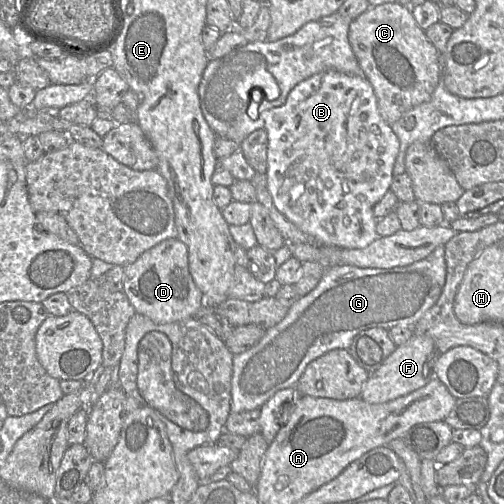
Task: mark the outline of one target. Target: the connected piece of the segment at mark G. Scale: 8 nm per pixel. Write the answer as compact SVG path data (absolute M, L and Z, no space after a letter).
M439 245L427 257L407 266L383 269L339 265L327 268L317 286L299 298L278 324L267 329L252 348L233 356L231 412L261 408L279 390L294 387L310 362L333 349L348 350L354 337L364 330L375 327L388 330L396 326L413 327L437 302L445 280L444 245Z

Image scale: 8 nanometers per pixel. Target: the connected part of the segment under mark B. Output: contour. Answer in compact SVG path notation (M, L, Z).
M335 70L315 74L299 82L289 92L283 105L264 111L263 118L265 121L264 129L266 129L268 134L267 188L277 210L302 232L310 235L317 245L362 249L376 240L379 237L376 231L378 219L374 216L373 207L390 190L393 169L400 149L400 141L392 130L391 125L380 115L377 97L368 79L365 76L350 75Z

